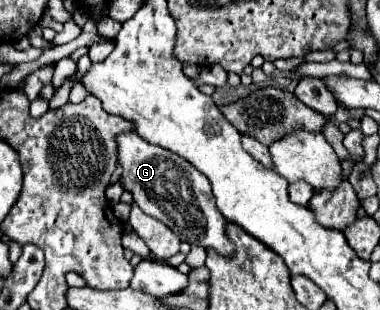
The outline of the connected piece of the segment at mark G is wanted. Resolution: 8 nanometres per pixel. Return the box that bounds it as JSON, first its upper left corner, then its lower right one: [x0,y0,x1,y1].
[116,132,234,254]

